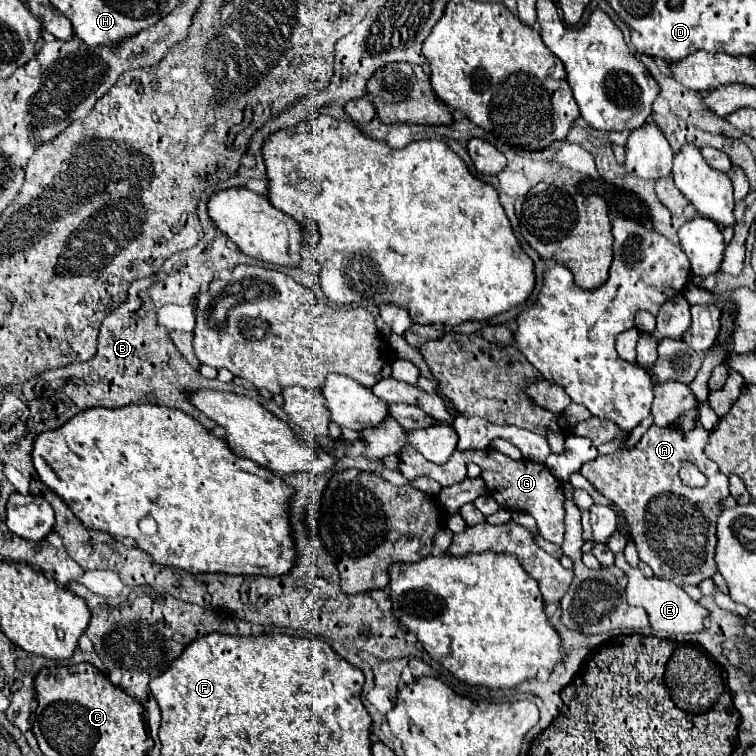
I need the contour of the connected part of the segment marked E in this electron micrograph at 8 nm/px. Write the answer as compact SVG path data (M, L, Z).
M631 566L625 568L625 574L629 578L629 584L625 588L627 602L631 606L641 606L647 616L649 624L655 632L667 632L667 634L681 634L681 632L701 632L703 630L703 618L707 616L707 610L699 606L699 602L691 600L677 584L661 580L661 578L643 578L643 574Z

